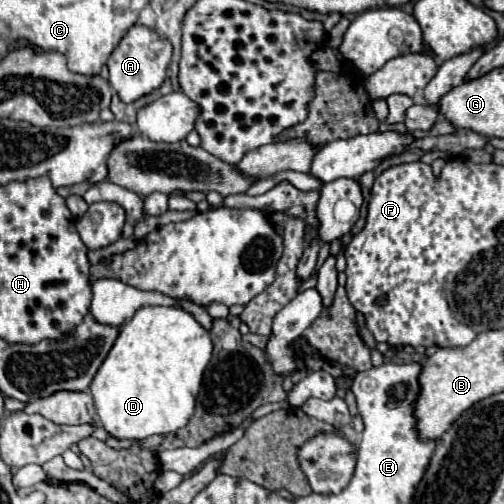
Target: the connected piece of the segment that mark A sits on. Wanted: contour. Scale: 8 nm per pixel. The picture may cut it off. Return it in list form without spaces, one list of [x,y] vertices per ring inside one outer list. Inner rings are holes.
[[[134,25],[124,35],[120,45],[112,51],[112,55],[108,59],[110,85],[114,87],[114,91],[122,99],[122,103],[134,103],[140,97],[158,89],[166,81],[166,71],[168,71],[168,63],[170,63],[170,57],[172,57],[172,49],[166,43],[166,47],[160,53],[152,53],[148,47],[154,39],[156,39],[156,33],[152,29],[148,29],[144,25]]]

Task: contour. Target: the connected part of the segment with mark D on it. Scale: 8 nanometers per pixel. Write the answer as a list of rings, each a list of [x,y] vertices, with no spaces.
[[[140,307],[136,315],[122,325],[112,351],[104,359],[90,385],[100,427],[104,427],[108,435],[118,441],[142,441],[152,435],[170,435],[186,427],[196,411],[196,397],[200,393],[202,377],[210,357],[210,333],[204,331],[190,313],[174,307]]]

